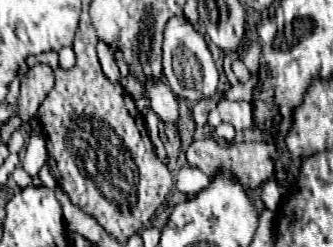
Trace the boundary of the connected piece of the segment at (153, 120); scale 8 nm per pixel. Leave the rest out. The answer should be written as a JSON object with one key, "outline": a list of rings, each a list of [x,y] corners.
{"outline":[[[153,109],[145,111],[145,125],[147,125],[149,139],[151,139],[151,143],[153,143],[155,151],[157,151],[157,157],[167,165],[169,163],[169,155],[167,155],[167,151],[165,151],[161,139],[159,139],[159,127],[157,127],[159,125],[159,117],[157,117],[157,113]]]}

